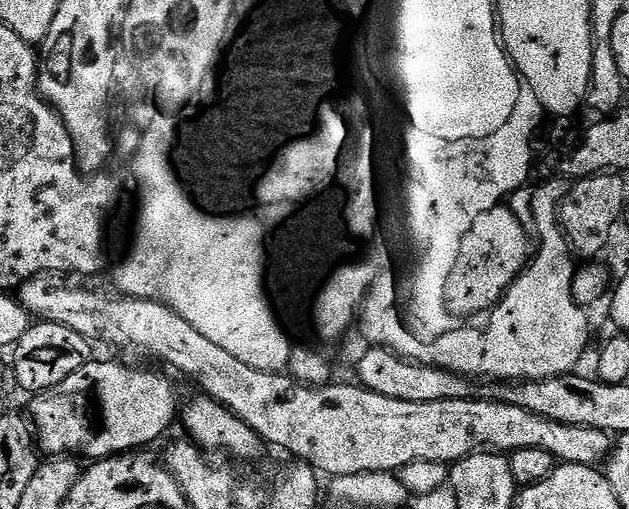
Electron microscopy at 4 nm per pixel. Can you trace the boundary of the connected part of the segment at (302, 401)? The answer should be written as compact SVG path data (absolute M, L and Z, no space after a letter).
M57 273L35 276L21 284L16 299L37 321L49 324L65 324L82 334L89 342L101 340L116 348L137 348L172 368L177 368L184 376L196 380L199 391L212 400L217 400L223 408L228 408L250 430L260 435L265 445L273 444L284 452L289 452L297 461L309 464L317 473L338 476L353 476L363 472L387 472L401 470L412 463L436 463L443 466L463 460L481 450L493 454L511 454L518 450L546 450L553 461L566 464L586 464L596 466L607 457L613 437L607 432L586 426L574 426L566 422L554 422L554 418L542 418L520 406L510 406L501 400L435 400L434 402L402 402L398 398L386 398L377 392L370 392L363 386L329 383L323 388L298 386L287 374L263 372L251 369L237 358L222 350L217 343L210 342L205 335L194 330L194 326L173 309L157 300L138 300L133 296L111 294L99 296L96 292L72 293Z

